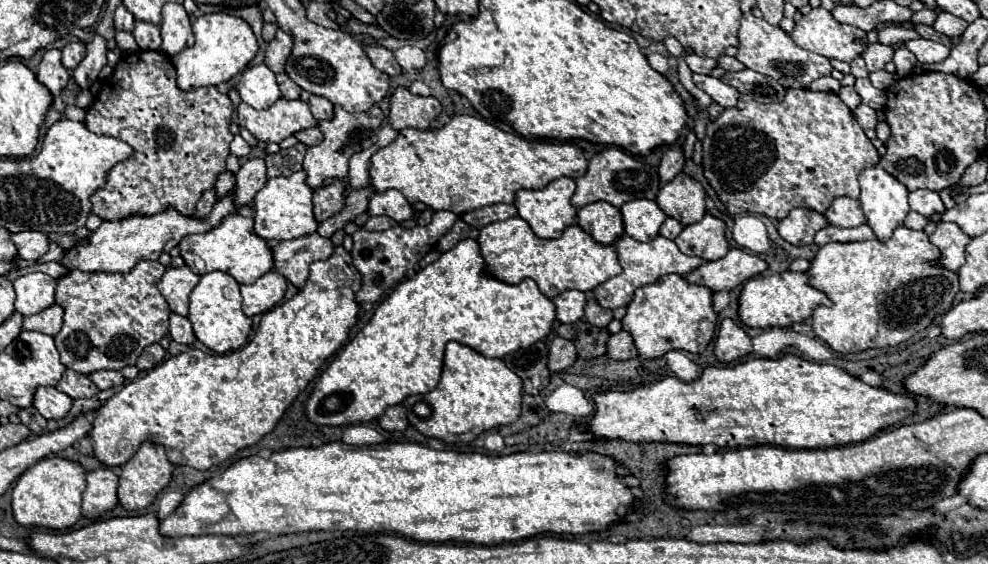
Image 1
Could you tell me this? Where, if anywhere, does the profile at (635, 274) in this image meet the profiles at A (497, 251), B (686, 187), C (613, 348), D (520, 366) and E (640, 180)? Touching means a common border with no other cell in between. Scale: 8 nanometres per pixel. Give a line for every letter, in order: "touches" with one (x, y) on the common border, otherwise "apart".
A: touches (613, 275)
B: apart
C: apart
D: apart
E: apart

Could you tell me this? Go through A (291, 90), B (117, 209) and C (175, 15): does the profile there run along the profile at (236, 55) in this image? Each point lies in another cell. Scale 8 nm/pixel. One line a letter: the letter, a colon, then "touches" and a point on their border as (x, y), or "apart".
A: apart
B: touches (190, 88)
C: touches (189, 45)

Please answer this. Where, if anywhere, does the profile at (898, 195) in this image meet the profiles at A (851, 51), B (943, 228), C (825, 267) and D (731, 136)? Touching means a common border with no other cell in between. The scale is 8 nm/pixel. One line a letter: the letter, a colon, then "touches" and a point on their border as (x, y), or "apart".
A: apart
B: apart
C: touches (891, 235)
D: touches (858, 177)

